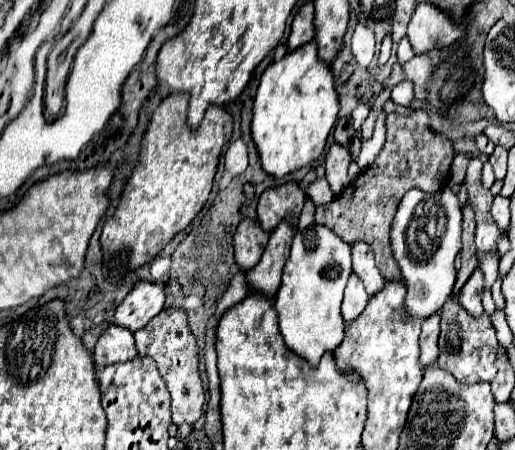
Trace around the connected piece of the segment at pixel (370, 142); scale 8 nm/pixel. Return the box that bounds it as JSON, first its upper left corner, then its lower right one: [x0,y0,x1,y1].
[357,113,385,171]

